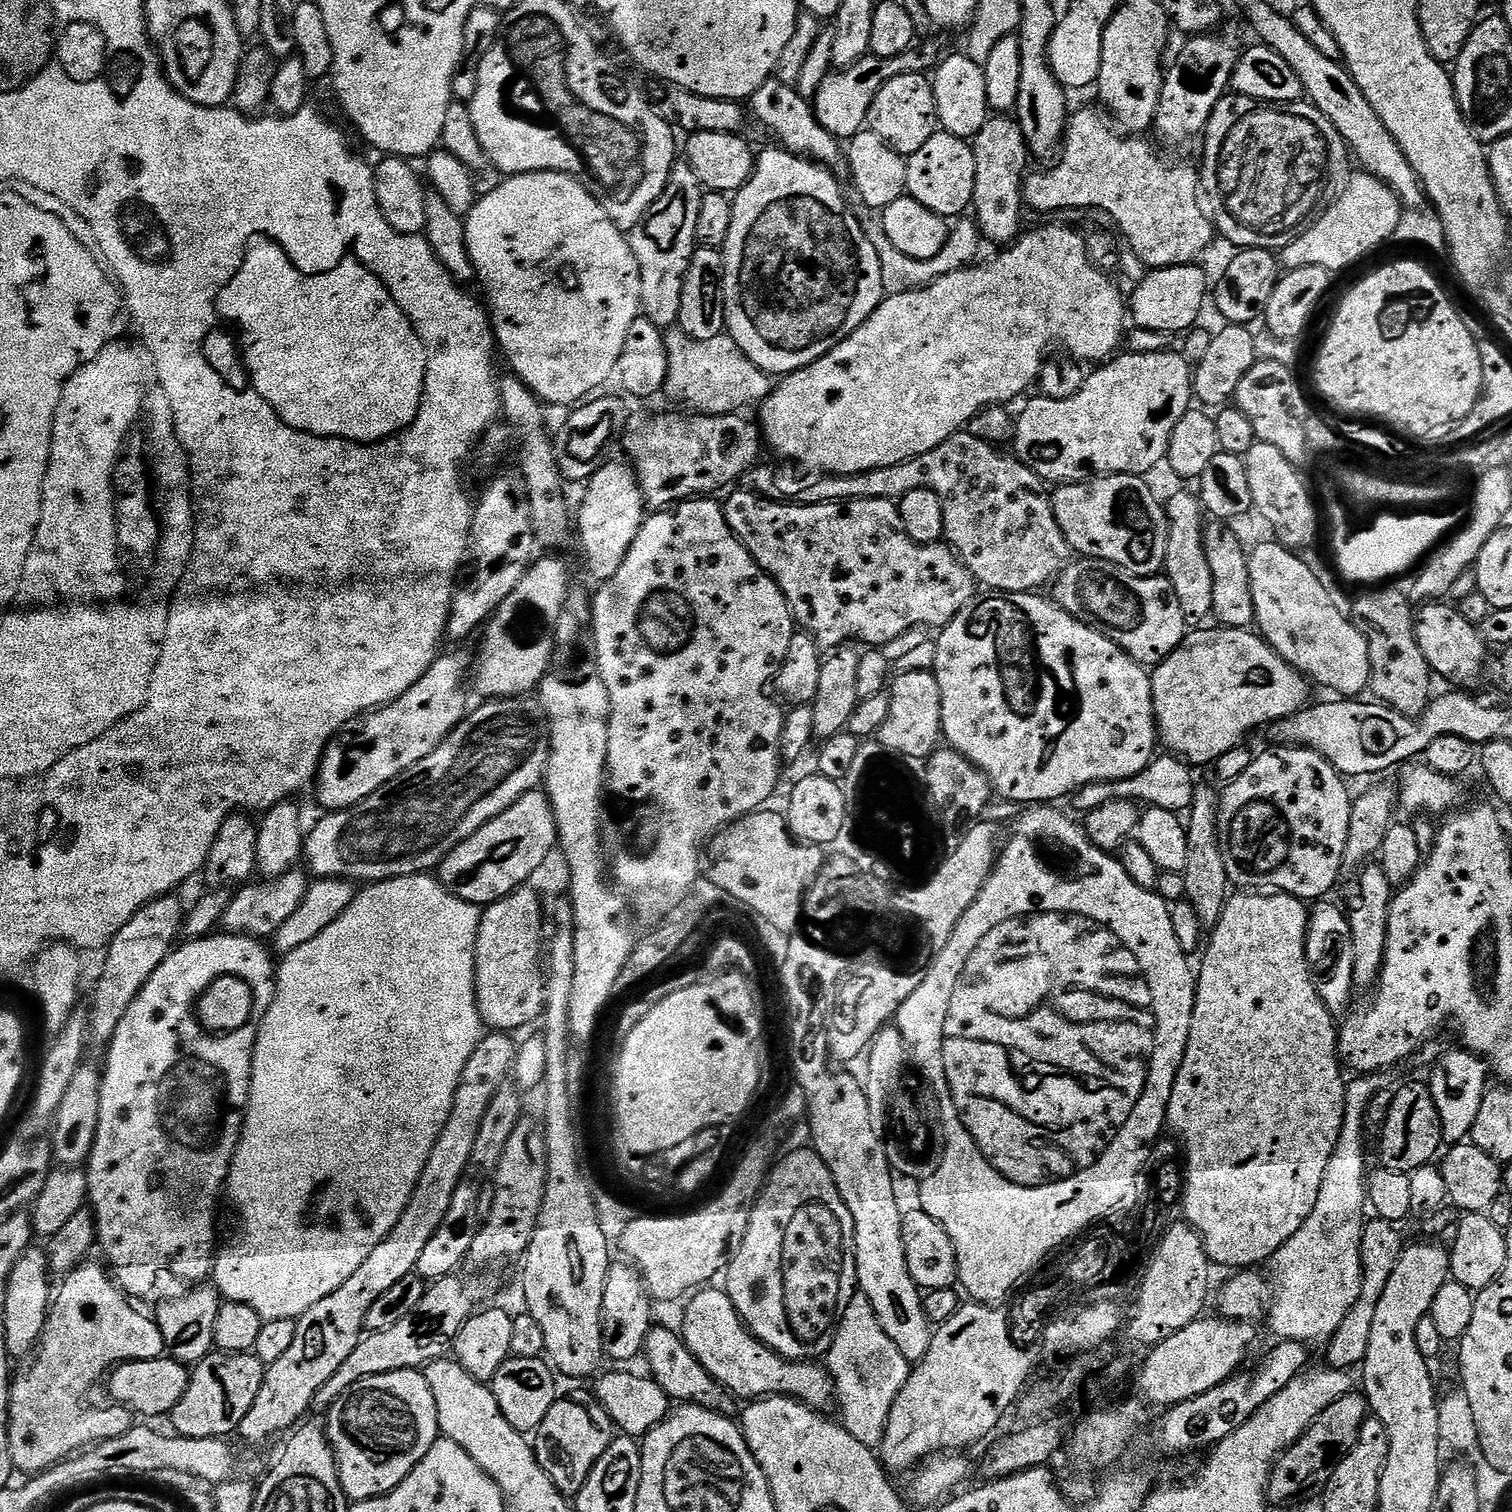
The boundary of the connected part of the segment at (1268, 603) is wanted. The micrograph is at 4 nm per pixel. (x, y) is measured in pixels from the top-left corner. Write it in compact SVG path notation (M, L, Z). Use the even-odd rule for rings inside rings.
M1271 542L1272 544L1260 544L1256 549L1251 549L1248 552L1248 569L1250 570L1250 594L1254 598L1254 610L1256 611L1256 619L1254 621L1255 627L1258 629L1259 635L1263 636L1265 640L1268 641L1270 647L1279 654L1286 663L1288 663L1292 668L1295 668L1298 672L1303 672L1305 677L1309 681L1321 684L1324 688L1329 688L1329 693L1335 694L1340 698L1356 698L1361 694L1360 692L1367 693L1369 691L1372 682L1372 667L1370 666L1370 654L1368 653L1368 643L1366 638L1360 633L1359 628L1356 627L1355 623L1346 615L1342 609L1336 605L1336 600L1334 597L1328 593L1328 588L1323 584L1322 581L1316 577L1316 572L1303 560L1303 555L1297 554L1293 549L1285 548L1283 544L1279 542Z

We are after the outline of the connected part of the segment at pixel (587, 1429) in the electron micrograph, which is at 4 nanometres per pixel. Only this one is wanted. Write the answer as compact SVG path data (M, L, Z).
M578 1392L574 1396L575 1400L558 1398L534 1434L534 1451L539 1464L546 1470L555 1488L568 1498L575 1497L580 1492L590 1470L614 1439L612 1419L605 1412L599 1412L595 1399L589 1393L588 1396L584 1392Z

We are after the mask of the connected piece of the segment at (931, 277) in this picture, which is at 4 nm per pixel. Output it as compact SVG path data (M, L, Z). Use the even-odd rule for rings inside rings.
M863 202L857 203L857 205L854 208L856 220L862 226L866 238L870 238L870 246L874 246L874 250L878 254L878 262L882 266L885 296L915 292L929 284L933 284L934 281L946 274L954 274L958 270L975 265L981 259L980 244L982 245L982 237L980 226L975 219L957 219L951 225L946 246L942 246L942 251L939 254L934 254L934 258L923 260L922 258L910 258L910 254L902 254L902 250L898 250L898 246L894 246L894 242L890 242L890 238L886 238L884 222L881 213L877 209Z

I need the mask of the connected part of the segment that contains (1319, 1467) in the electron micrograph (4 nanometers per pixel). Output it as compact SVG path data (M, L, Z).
M1360 1390L1348 1392L1338 1402L1330 1402L1312 1425L1305 1430L1302 1438L1294 1442L1287 1450L1281 1452L1272 1473L1268 1476L1267 1501L1273 1509L1283 1504L1300 1504L1303 1500L1323 1497L1326 1486L1336 1467L1354 1450L1358 1442L1360 1428L1364 1425L1370 1409L1368 1401Z

